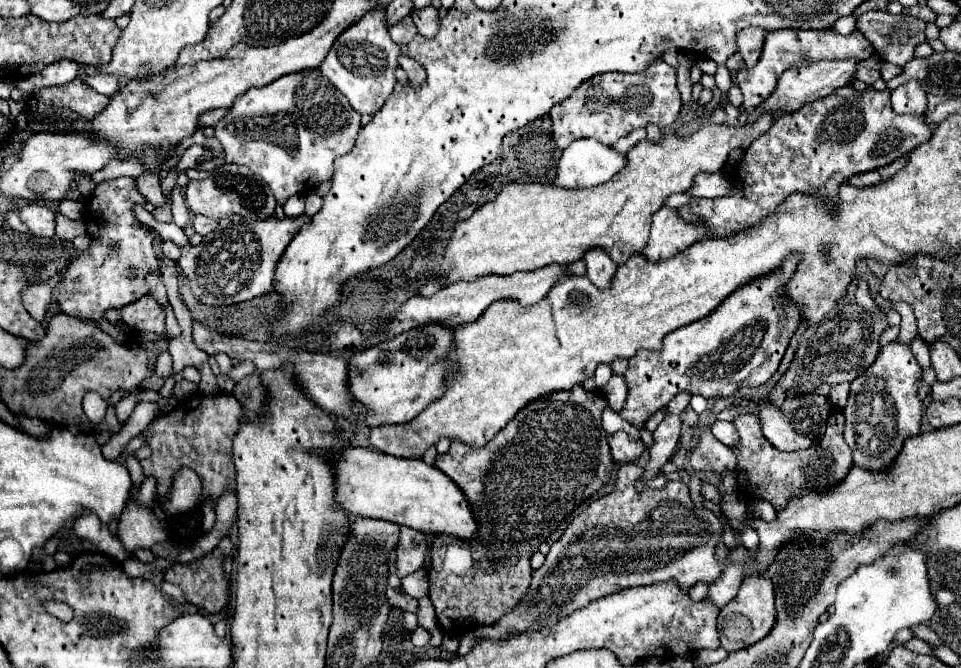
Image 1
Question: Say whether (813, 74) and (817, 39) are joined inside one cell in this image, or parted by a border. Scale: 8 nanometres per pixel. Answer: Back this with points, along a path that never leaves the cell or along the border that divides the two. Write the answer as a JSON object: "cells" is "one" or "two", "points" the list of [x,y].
{"cells":"two","points":[[749,114],[753,113],[753,110],[758,108],[775,91],[780,77],[791,68],[808,66],[811,62],[826,59],[858,58],[862,61]]}

